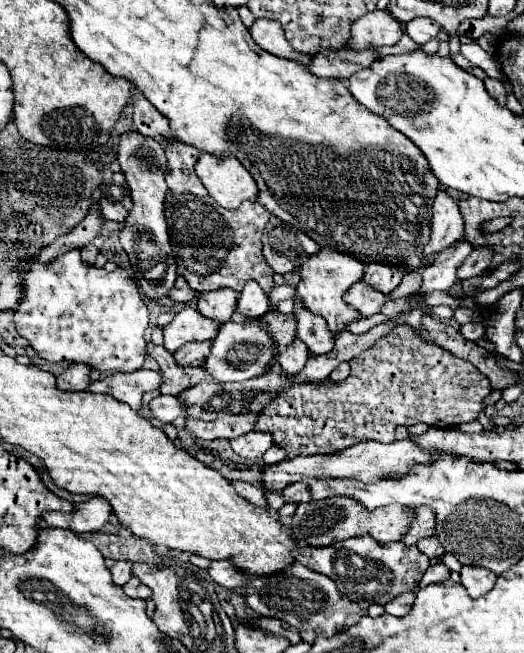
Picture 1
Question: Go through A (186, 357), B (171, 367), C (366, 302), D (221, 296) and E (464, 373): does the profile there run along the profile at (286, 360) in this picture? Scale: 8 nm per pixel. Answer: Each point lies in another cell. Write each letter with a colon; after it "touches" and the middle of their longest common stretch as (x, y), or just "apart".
A: apart
B: apart
C: apart
D: apart
E: touches (283, 368)

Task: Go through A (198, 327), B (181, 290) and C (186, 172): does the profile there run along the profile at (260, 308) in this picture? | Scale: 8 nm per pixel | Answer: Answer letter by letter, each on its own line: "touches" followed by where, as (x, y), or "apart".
A: apart
B: apart
C: touches (257, 283)

